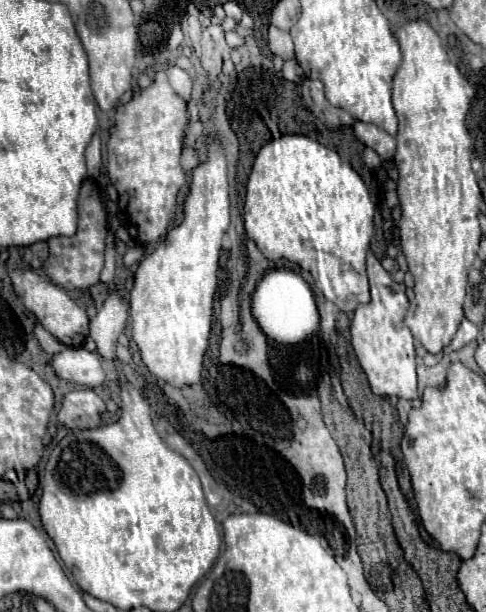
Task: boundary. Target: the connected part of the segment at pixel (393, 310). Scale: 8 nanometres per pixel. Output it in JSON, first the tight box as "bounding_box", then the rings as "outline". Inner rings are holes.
{"bounding_box":[350,253,416,399],"outline":[[[368,253],[368,279],[370,279],[370,303],[358,305],[350,323],[352,331],[352,347],[356,357],[368,375],[370,387],[380,397],[404,397],[416,399],[416,353],[414,353],[414,337],[410,329],[404,325],[404,315],[410,307],[410,301],[404,289],[390,279],[390,273],[380,265],[374,253]]]}

